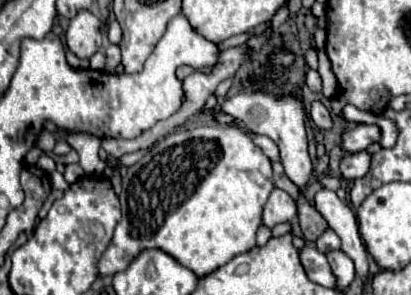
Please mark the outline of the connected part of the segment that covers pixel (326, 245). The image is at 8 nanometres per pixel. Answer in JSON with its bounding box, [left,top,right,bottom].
[316,230,340,252]

